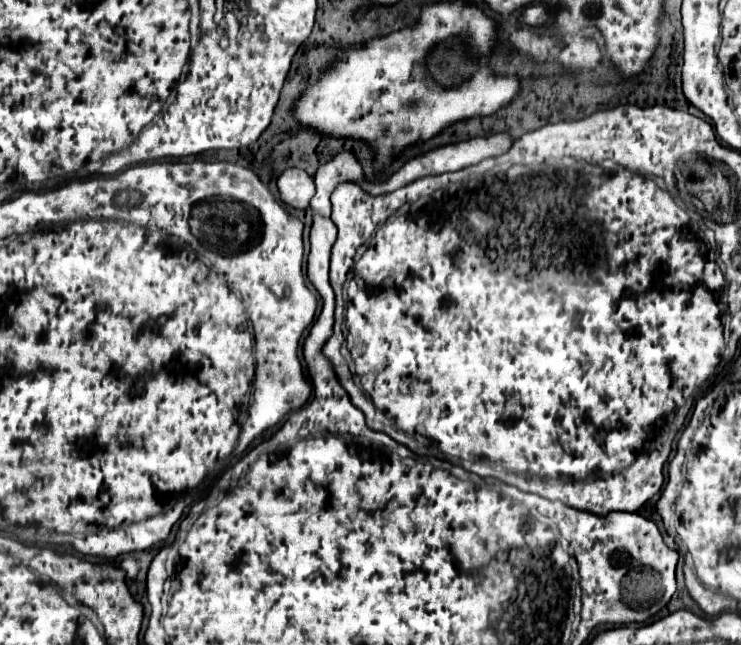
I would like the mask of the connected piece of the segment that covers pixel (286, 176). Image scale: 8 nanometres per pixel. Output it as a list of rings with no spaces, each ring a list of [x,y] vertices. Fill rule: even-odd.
[[[286,168],[278,178],[278,190],[286,204],[306,208],[314,196],[314,178],[300,168]]]

